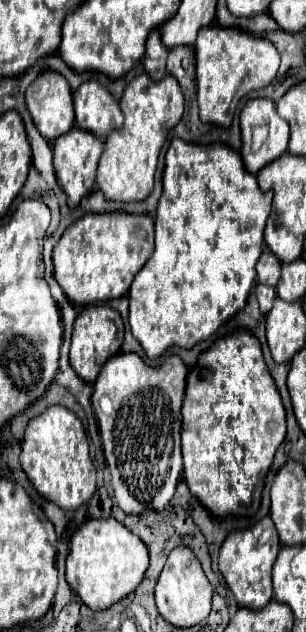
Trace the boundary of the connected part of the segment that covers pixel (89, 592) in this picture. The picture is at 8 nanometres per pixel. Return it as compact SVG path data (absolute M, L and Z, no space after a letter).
M113 517L89 519L71 537L67 555L67 583L93 611L109 609L135 591L147 567L149 555L145 543Z

